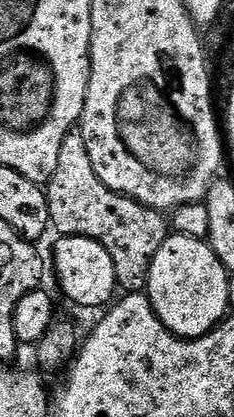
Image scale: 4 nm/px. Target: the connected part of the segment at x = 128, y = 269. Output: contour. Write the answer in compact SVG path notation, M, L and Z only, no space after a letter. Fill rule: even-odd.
M71 134L62 152L62 161L58 172L48 184L46 200L50 202L50 220L53 230L55 232L58 230L57 234L62 237L67 235L88 237L92 241L104 245L104 249L108 249L114 262L118 287L122 289L127 287L125 290L130 293L145 292L146 280L150 278L150 266L156 253L168 238L167 216L163 212L154 211L151 207L145 207L143 203L138 203L126 195L117 195L112 189L108 189L108 185L104 185L104 181L100 181L100 177L96 175L96 169L86 152L86 144L87 142L81 134Z

